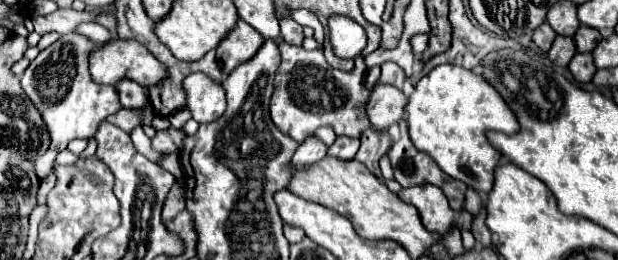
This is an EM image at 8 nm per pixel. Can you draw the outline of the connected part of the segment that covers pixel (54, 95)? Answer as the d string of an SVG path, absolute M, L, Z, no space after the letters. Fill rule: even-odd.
M66 33L56 43L40 51L40 55L28 65L22 75L22 89L40 109L52 137L50 149L36 161L36 173L40 175L40 179L44 179L52 171L56 155L64 151L70 141L90 139L102 119L122 109L116 89L94 83L88 73L88 57L96 49L100 49L100 45L88 41L88 37L80 33Z

